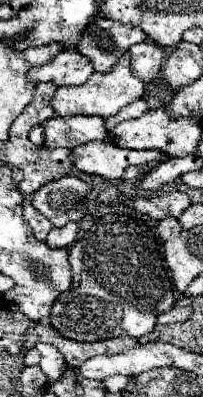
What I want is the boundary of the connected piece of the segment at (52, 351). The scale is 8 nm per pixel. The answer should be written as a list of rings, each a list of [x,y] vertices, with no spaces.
[[[38,342],[34,348],[36,348],[36,350],[40,352],[40,356],[42,356],[40,368],[44,370],[44,374],[48,376],[48,380],[54,380],[54,376],[58,376],[58,372],[62,372],[62,364],[64,364],[62,354],[60,354],[58,348],[54,348],[52,344],[42,344],[42,342]]]

